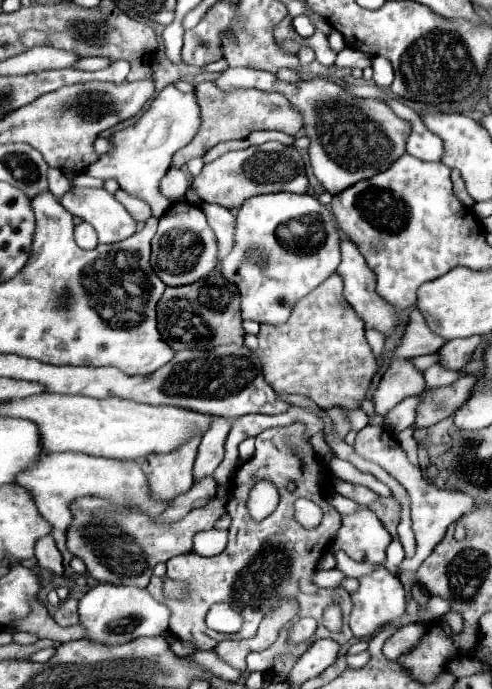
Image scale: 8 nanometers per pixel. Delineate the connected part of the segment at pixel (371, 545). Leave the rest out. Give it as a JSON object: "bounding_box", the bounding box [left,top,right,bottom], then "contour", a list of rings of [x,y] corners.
{"bounding_box":[329,506,391,564],"contour":[[[359,506],[357,512],[341,518],[341,526],[331,540],[329,552],[335,554],[343,550],[357,562],[383,564],[389,542],[391,536],[383,528],[379,518],[371,510],[367,510],[367,506]]]}

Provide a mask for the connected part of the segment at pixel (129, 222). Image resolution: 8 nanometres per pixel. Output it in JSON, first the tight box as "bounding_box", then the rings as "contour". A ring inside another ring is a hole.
{"bounding_box":[61,186,137,244],"contour":[[[71,186],[61,204],[73,216],[89,222],[97,230],[101,244],[121,242],[135,232],[137,224],[131,214],[103,188]]]}

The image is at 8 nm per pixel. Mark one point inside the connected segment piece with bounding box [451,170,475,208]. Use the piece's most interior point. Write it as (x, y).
(458, 185)

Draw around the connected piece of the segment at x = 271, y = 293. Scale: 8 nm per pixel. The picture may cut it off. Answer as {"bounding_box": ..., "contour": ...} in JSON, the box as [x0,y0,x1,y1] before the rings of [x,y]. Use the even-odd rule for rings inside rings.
{"bounding_box":[221,192,339,326],"contour":[[[277,192],[277,194],[259,194],[243,202],[235,218],[235,246],[233,250],[221,260],[221,276],[235,284],[241,294],[241,318],[255,320],[259,324],[273,324],[279,326],[287,322],[293,306],[297,300],[313,292],[319,284],[323,284],[339,266],[339,230],[333,222],[333,214],[329,206],[319,204],[319,200],[311,194],[293,194],[293,192]],[[253,246],[267,254],[269,264],[265,268],[255,266],[253,262],[245,260],[245,250]]]}

